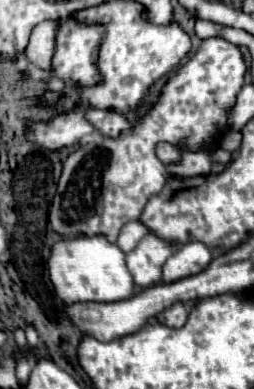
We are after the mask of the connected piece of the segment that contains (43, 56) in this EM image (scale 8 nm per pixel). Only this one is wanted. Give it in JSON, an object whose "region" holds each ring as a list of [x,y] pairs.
{"region":[[[45,20],[37,24],[25,48],[25,58],[43,72],[51,70],[51,60],[55,54],[55,36],[57,36],[59,26],[61,24],[57,20]]]}

